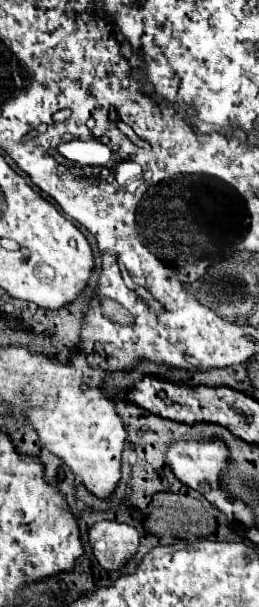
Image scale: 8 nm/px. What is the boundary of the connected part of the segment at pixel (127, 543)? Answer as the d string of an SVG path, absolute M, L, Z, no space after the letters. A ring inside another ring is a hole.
M103 520L90 526L88 542L102 568L118 570L136 554L140 534L128 524Z

